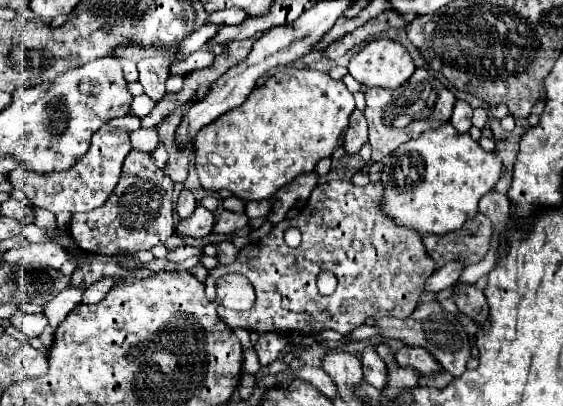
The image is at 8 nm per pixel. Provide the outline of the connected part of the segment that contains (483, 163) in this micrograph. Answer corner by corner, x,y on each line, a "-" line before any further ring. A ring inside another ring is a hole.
444,124
436,130
428,130
420,134
420,138
412,142
404,142
404,146
398,146
394,154
390,154
388,162
382,168
382,186
384,186
384,198
380,202
380,210
386,218
396,220
398,226
416,230
420,236
436,234
444,236
452,230
458,230
468,218
478,214
478,202
484,194
488,194
502,170
502,160
496,152
484,152
478,142
470,138
470,134
458,134
452,124

